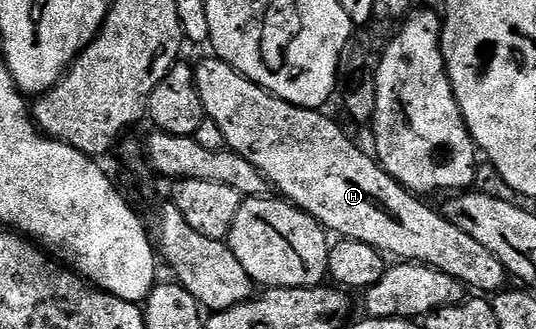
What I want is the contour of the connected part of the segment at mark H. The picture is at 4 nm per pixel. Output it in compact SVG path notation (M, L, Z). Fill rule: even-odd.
M210 55L207 61L197 62L194 82L200 91L206 117L214 121L216 127L220 127L226 148L251 161L271 186L275 190L279 189L277 192L285 200L311 213L331 234L338 233L334 235L368 243L383 255L394 256L394 259L406 263L430 265L444 275L452 275L452 279L462 282L471 290L479 289L482 295L493 295L499 289L507 288L508 277L504 263L500 263L500 259L496 259L488 247L483 247L478 240L472 239L472 235L460 231L460 227L442 216L435 206L433 209L425 205L421 196L411 193L395 177L388 175L369 152L366 154L360 146L354 145L353 139L332 118L325 117L325 112L301 109L298 105L275 97L242 73L237 73L217 55Z

